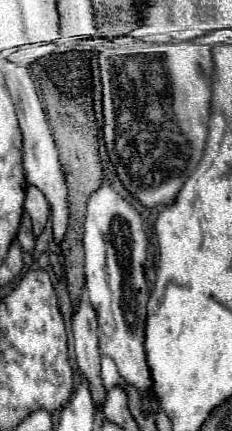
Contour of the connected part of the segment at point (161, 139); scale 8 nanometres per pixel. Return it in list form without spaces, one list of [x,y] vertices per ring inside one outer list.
[[[135,41],[131,45],[105,49],[97,57],[103,83],[103,139],[117,177],[141,205],[149,209],[157,205],[171,205],[187,177],[197,167],[205,149],[213,83],[211,45],[199,45],[193,41],[149,45]]]

